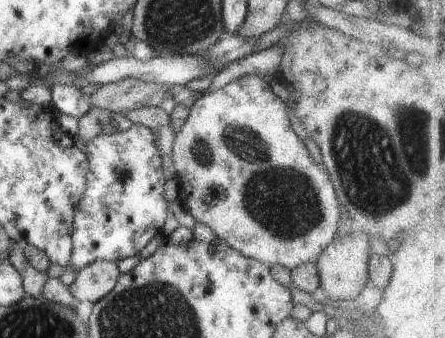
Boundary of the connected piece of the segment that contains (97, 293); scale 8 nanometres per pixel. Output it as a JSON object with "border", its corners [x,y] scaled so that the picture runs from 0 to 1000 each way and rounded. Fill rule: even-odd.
{"border":[[[213,766],[171,805],[171,822],[155,858],[178,893],[200,888],[211,896],[254,858],[267,814],[265,775]]]}

